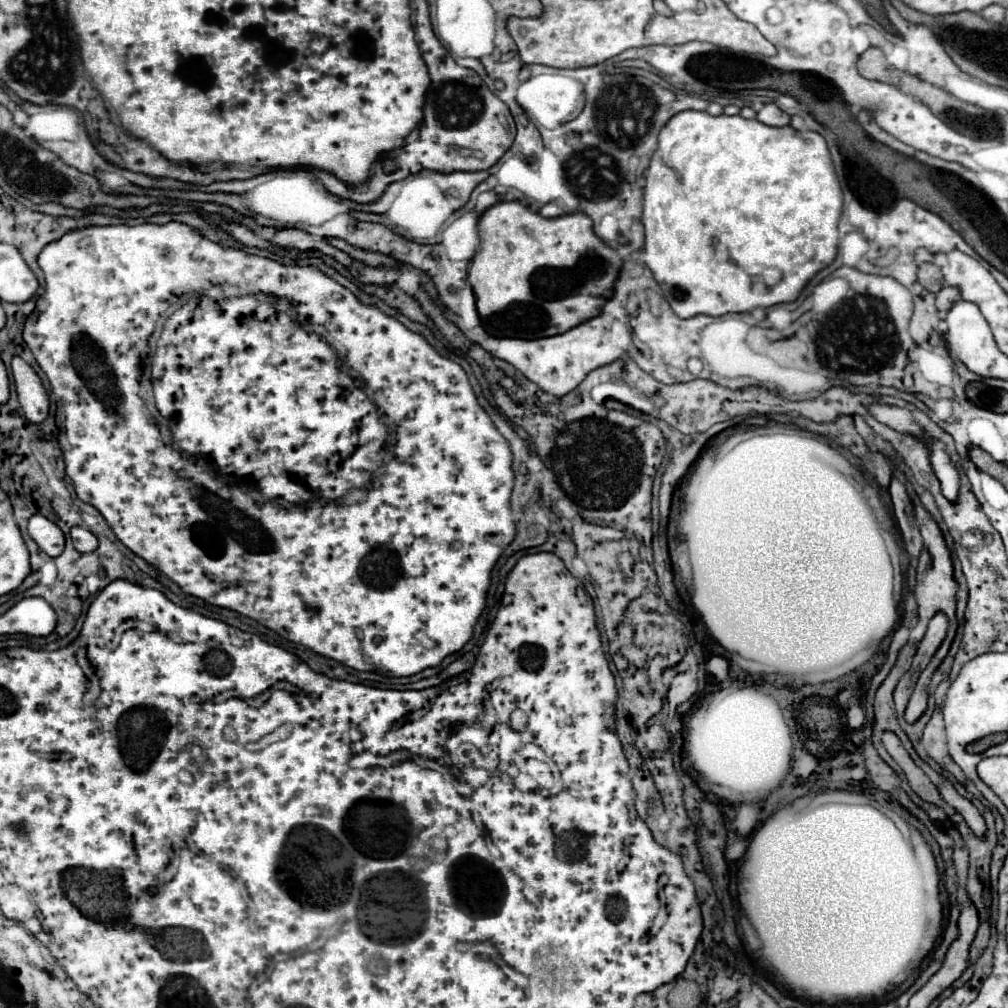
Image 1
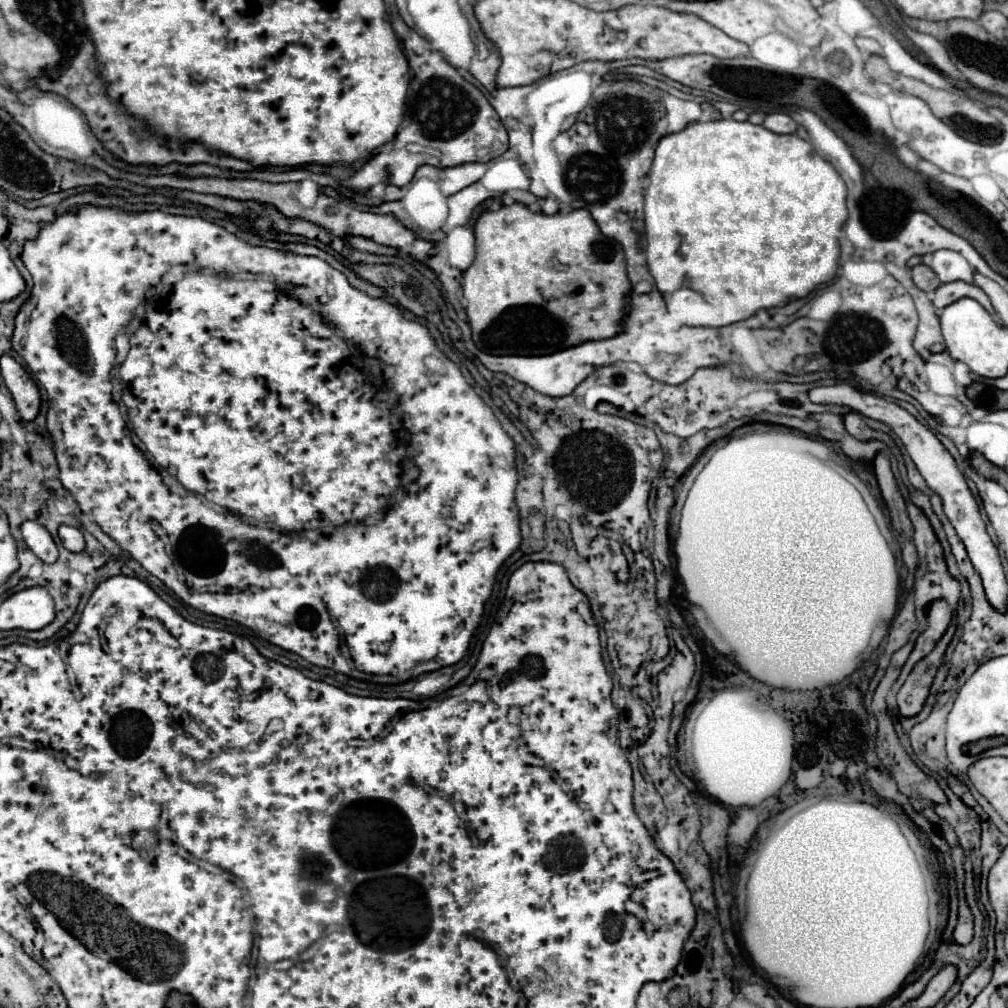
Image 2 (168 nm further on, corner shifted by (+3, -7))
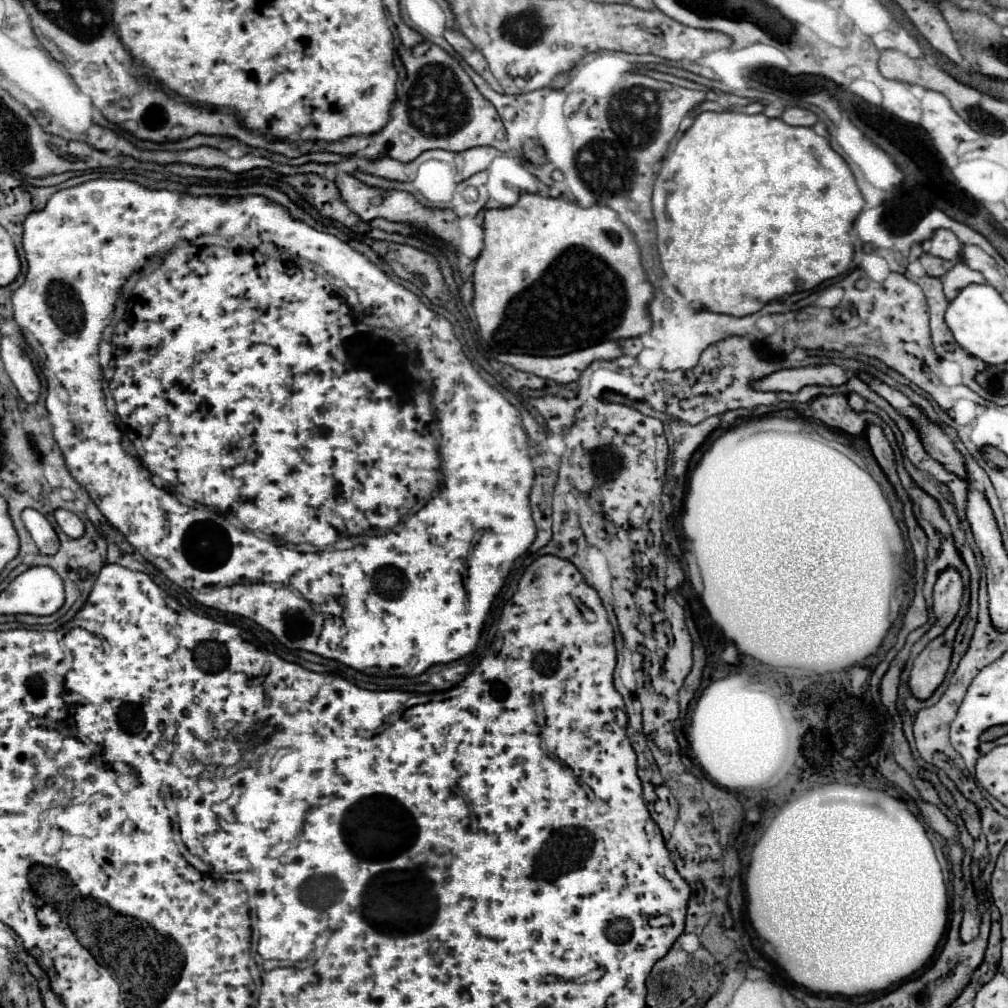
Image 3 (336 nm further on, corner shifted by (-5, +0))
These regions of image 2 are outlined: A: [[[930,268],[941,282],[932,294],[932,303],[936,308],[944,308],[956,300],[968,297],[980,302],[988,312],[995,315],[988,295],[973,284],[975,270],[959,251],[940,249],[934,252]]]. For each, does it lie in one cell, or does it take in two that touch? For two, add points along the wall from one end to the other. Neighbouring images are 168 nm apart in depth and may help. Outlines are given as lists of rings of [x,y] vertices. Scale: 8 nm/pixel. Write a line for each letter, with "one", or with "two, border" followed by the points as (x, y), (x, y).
A: two, border (941, 283), (961, 279), (972, 284)

